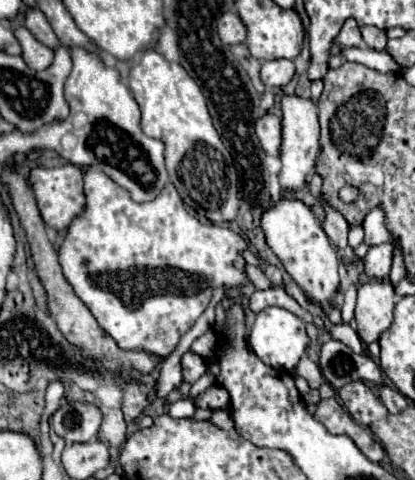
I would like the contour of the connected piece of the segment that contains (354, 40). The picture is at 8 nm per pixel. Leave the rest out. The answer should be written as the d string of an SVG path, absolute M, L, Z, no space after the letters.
M348 19L336 39L342 47L362 47L362 35L360 35L360 27L354 19Z

